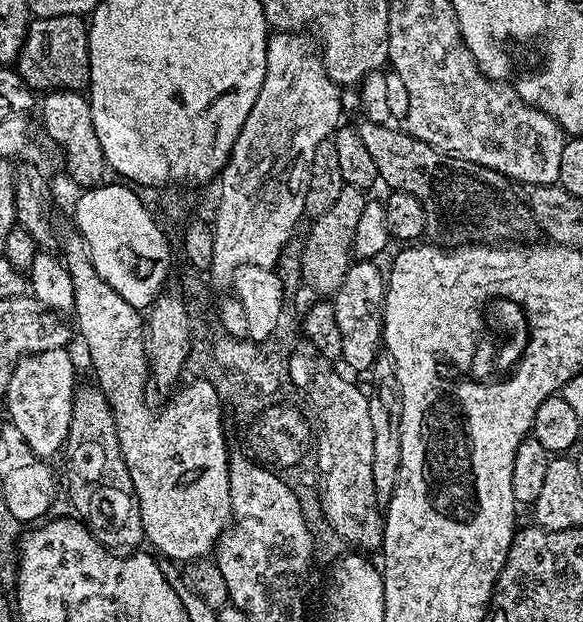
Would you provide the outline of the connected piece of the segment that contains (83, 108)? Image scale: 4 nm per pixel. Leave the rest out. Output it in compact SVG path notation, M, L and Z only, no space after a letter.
M55 91L48 92L42 97L41 118L46 134L60 146L65 158L65 170L70 180L77 184L78 189L98 187L104 181L104 174L107 173L107 165L103 158L103 148L96 137L94 119L91 116L88 97L80 91Z

